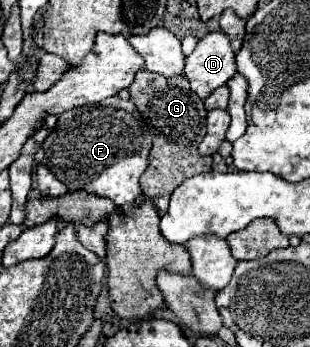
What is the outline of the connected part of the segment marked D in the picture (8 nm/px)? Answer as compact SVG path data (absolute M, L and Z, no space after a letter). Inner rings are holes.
M215 31L199 39L185 65L185 77L201 99L225 85L235 73L235 53L229 45L229 37L223 31Z

